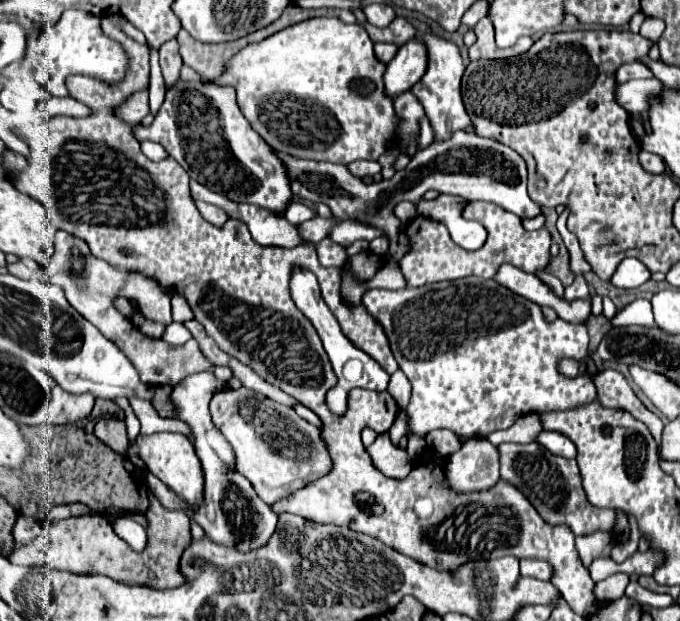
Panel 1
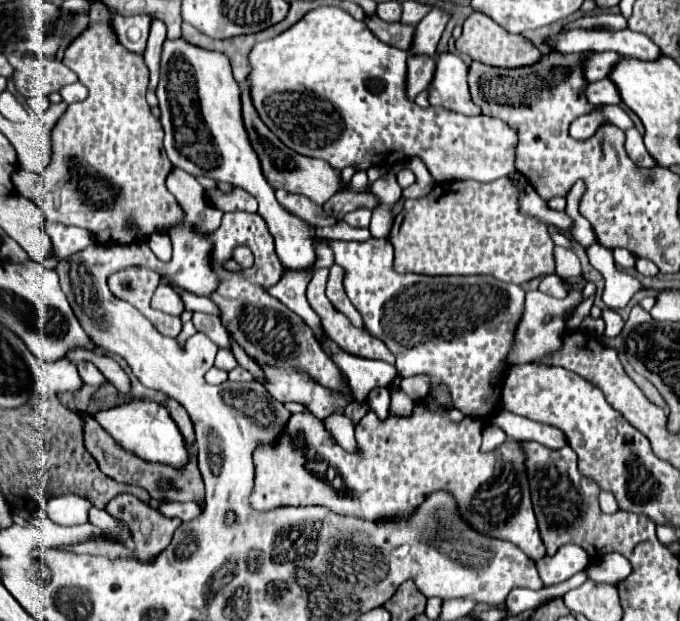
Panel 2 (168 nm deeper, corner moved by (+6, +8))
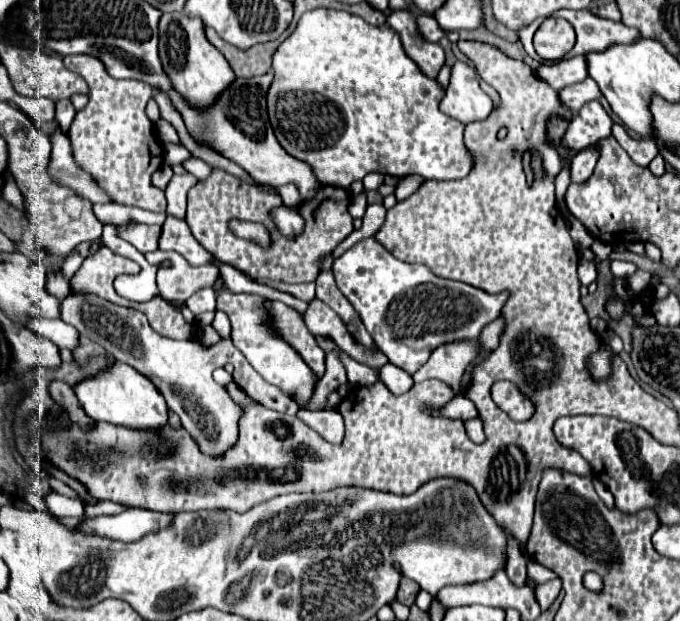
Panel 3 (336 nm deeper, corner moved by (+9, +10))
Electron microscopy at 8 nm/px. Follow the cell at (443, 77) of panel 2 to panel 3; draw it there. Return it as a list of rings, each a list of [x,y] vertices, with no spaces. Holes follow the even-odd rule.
[[[455,62],[451,72],[451,82],[447,86],[447,94],[441,100],[441,108],[451,118],[471,124],[477,120],[485,120],[491,110],[491,98],[479,88],[479,76],[473,66],[465,62]]]

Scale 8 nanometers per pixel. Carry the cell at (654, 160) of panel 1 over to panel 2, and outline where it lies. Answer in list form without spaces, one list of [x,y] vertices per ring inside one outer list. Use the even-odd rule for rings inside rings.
[[[636,128],[626,130],[626,152],[632,158],[632,162],[640,168],[654,168],[656,166],[654,158],[650,158],[650,152],[644,146],[642,134]]]

